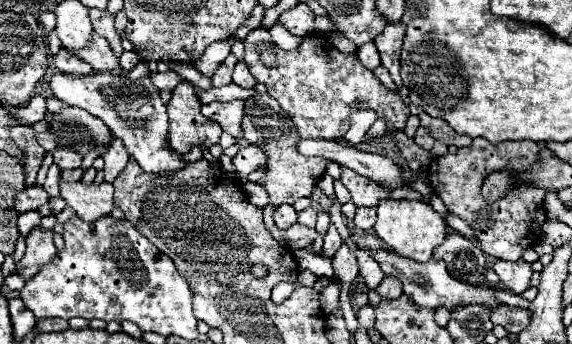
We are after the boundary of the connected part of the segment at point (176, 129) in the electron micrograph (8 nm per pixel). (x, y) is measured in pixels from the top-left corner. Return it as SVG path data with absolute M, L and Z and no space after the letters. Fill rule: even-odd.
M183 81L173 89L167 113L169 113L169 143L177 153L185 155L195 145L209 149L219 143L223 129L215 121L209 121L207 117L201 115L201 103L189 81Z

